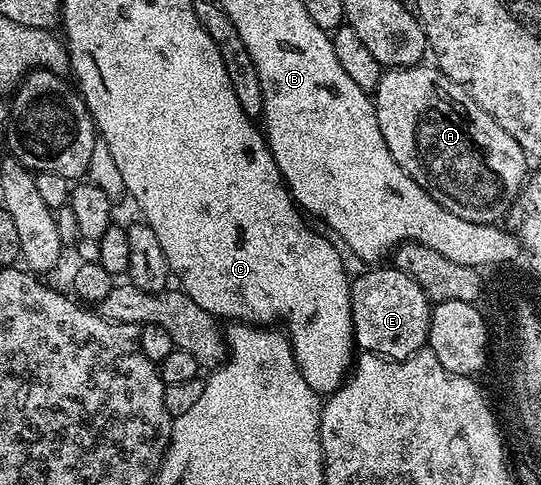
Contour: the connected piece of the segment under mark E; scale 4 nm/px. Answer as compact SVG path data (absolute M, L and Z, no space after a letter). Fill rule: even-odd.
M379 265L367 269L364 275L356 274L351 280L356 348L369 355L379 355L382 359L407 359L417 354L427 347L432 306L421 285L417 285L413 277L405 277L405 273L393 265Z

